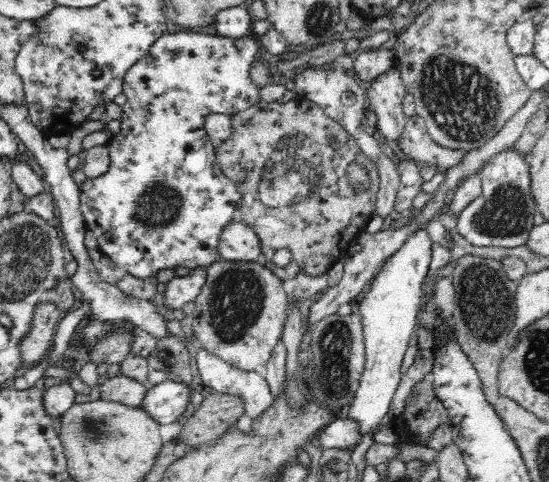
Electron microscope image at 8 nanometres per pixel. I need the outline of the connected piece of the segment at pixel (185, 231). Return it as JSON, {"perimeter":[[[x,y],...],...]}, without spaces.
{"perimeter":[[[166,32],[156,39],[156,42],[150,46],[148,54],[140,58],[140,61],[136,62],[136,65],[133,65],[124,76],[123,93],[126,95],[127,101],[123,106],[121,117],[122,129],[119,133],[112,135],[108,144],[109,169],[98,178],[86,179],[77,186],[78,191],[80,191],[79,207],[86,221],[87,230],[90,230],[96,237],[98,249],[128,273],[138,278],[150,278],[155,276],[160,269],[177,269],[180,266],[190,269],[196,269],[198,266],[207,267],[220,258],[217,251],[218,239],[223,226],[233,220],[234,213],[241,203],[241,195],[239,187],[225,176],[217,163],[214,144],[204,129],[204,118],[208,114],[228,114],[232,116],[250,108],[250,106],[254,106],[254,104],[258,104],[260,92],[251,82],[249,76],[250,68],[256,60],[256,53],[259,52],[258,49],[258,44],[254,42],[250,35],[232,38],[210,36],[210,34],[196,32]]]}

